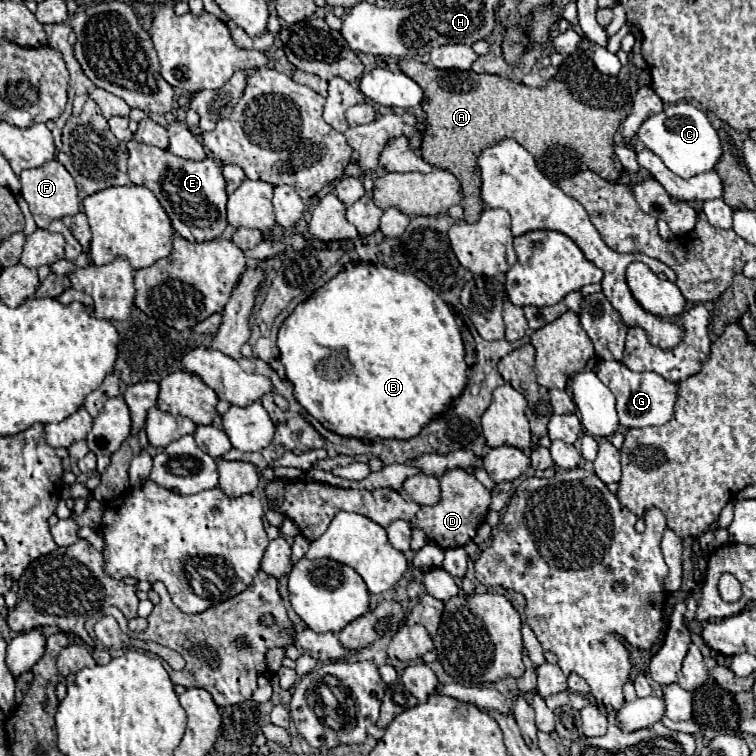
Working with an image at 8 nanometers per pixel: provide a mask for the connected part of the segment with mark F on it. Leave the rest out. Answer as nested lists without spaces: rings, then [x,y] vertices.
[[[50,160],[46,164],[42,164],[40,168],[24,170],[20,174],[20,184],[22,184],[22,198],[28,202],[38,228],[48,228],[52,220],[68,216],[68,214],[72,216],[80,210],[76,182],[58,160]]]

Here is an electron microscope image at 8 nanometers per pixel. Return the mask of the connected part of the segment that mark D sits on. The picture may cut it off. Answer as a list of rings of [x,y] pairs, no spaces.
[[[450,470],[440,478],[440,502],[434,506],[420,506],[418,514],[410,520],[410,526],[420,528],[426,538],[434,540],[434,544],[442,550],[458,548],[468,544],[476,536],[476,530],[486,520],[488,506],[488,488],[484,488],[472,474],[466,474],[464,470]]]

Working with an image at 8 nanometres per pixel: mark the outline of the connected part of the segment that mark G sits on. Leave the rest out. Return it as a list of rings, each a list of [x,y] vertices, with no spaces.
[[[602,360],[596,376],[614,392],[620,426],[624,428],[644,428],[644,426],[660,426],[672,418],[674,402],[676,402],[676,384],[666,382],[662,376],[654,372],[632,372],[622,362]]]

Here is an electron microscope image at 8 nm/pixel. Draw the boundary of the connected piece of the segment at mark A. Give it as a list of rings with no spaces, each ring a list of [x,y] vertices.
[[[576,50],[570,54],[554,80],[550,80],[542,88],[530,88],[520,82],[512,82],[508,78],[500,78],[494,74],[476,74],[472,70],[458,72],[458,70],[436,70],[428,68],[428,64],[416,62],[416,60],[400,60],[398,68],[416,80],[420,88],[424,90],[422,110],[426,114],[426,126],[422,132],[422,146],[420,156],[424,162],[452,172],[460,184],[462,184],[462,206],[464,206],[464,220],[476,222],[480,218],[480,212],[484,210],[482,198],[480,198],[480,176],[476,166],[476,156],[486,148],[492,146],[498,140],[514,138],[520,146],[524,146],[536,160],[538,168],[548,176],[552,182],[558,182],[562,178],[574,176],[580,170],[592,170],[600,178],[608,182],[616,182],[622,166],[618,162],[616,166],[616,154],[614,154],[614,134],[618,132],[620,124],[628,116],[632,108],[632,100],[624,84],[618,82],[614,76],[606,76],[596,70],[592,58],[584,54],[582,50]]]

